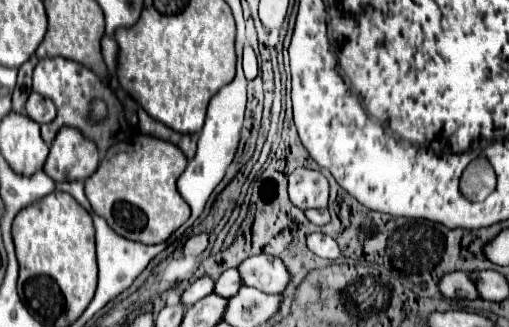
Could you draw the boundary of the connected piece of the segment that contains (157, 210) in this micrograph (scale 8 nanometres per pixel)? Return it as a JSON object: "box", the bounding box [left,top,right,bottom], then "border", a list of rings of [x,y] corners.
{"box":[84,134,190,244],"border":[[[142,134],[132,142],[118,142],[106,152],[98,170],[84,182],[86,198],[90,200],[92,210],[98,216],[102,216],[116,234],[142,244],[160,244],[168,240],[170,234],[178,230],[190,218],[190,206],[184,202],[184,198],[176,190],[176,180],[186,170],[186,164],[188,160],[178,146],[166,140],[158,140],[154,136]]]}

